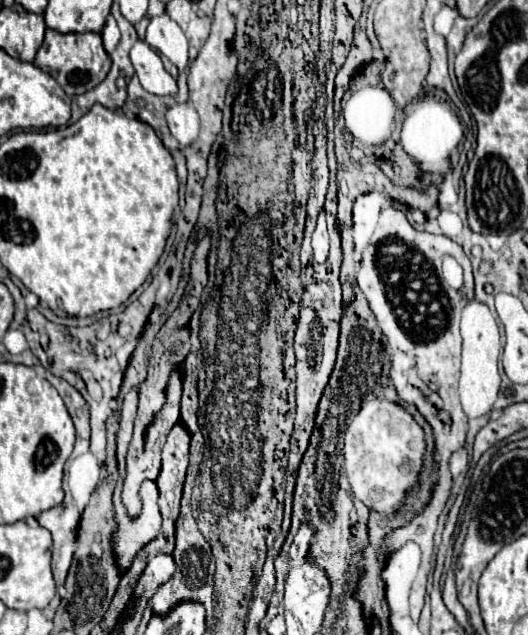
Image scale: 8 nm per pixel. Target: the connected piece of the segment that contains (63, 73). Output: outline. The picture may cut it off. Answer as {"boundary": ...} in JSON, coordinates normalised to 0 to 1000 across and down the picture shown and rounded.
{"boundary":[[[100,46],[85,49],[85,65],[70,80],[63,96],[74,109],[93,115],[127,150],[153,150],[184,137],[210,109],[210,93],[195,77],[188,52],[108,52]]]}

